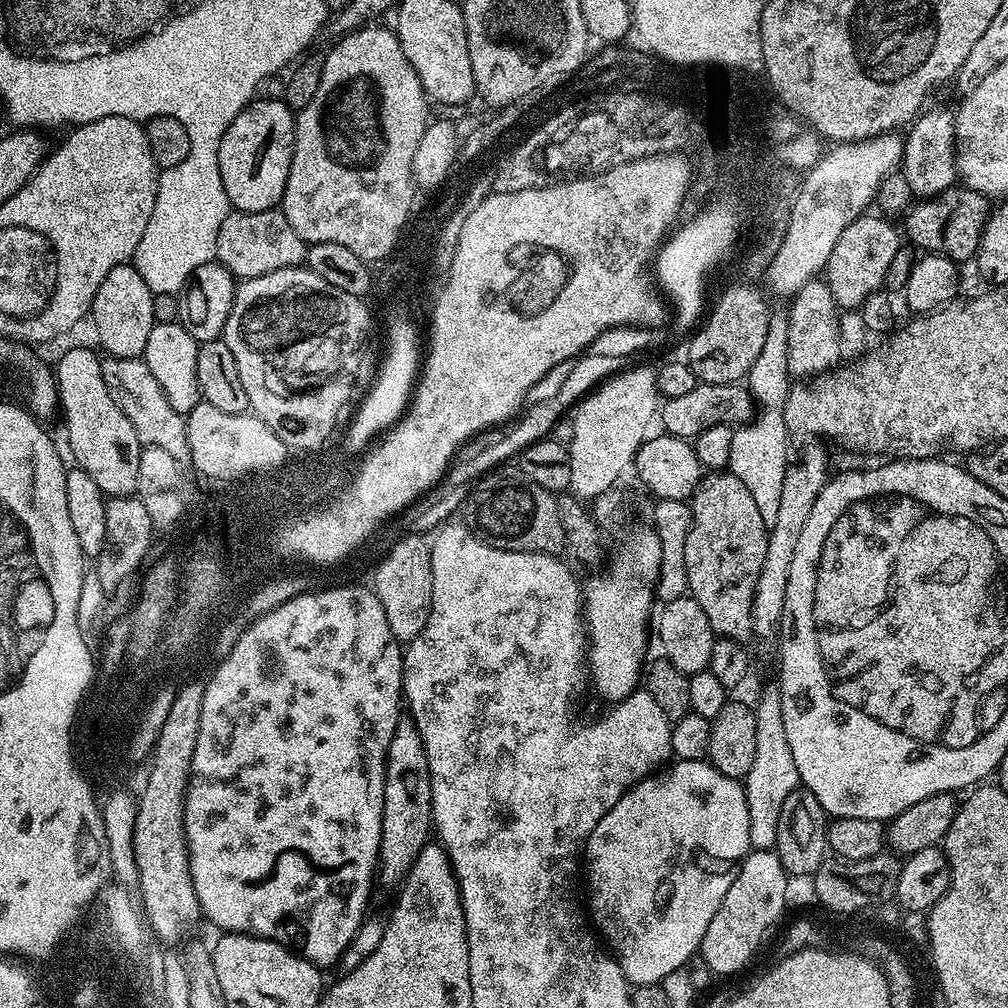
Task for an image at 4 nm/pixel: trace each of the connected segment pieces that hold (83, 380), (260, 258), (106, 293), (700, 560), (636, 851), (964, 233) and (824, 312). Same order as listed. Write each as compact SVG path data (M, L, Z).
M68 348L54 364L54 375L58 394L60 395L59 411L64 412L64 432L68 435L68 448L72 451L75 467L86 470L94 482L103 490L105 497L131 496L138 486L138 458L142 447L130 418L118 410L118 402L110 398L110 392L103 381L101 357L96 357L88 348Z
M229 211L226 222L222 222L222 230L218 230L218 246L216 260L228 269L233 277L240 280L258 278L262 274L270 274L283 268L298 268L305 263L308 245L286 222L283 211L237 212Z
M131 263L114 266L114 270L110 270L106 278L102 278L102 286L98 286L98 294L94 294L90 321L92 320L93 326L96 327L96 336L109 357L143 357L146 338L150 338L150 330L157 324L152 297L146 282Z
M712 470L701 475L700 485L694 490L690 501L692 525L686 534L686 578L688 579L687 595L702 606L715 635L721 640L739 640L748 642L753 639L752 603L758 586L758 574L762 574L762 562L766 562L768 545L768 527L762 522L762 513L754 502L750 490L742 478L727 470Z
M707 759L676 760L673 765L673 768L665 767L655 774L647 776L645 780L639 780L629 792L622 794L622 798L618 798L618 802L614 802L614 806L601 818L598 826L594 826L594 830L588 835L582 849L583 863L584 860L588 863L586 908L590 913L591 923L594 928L594 923L596 923L595 931L601 937L604 935L608 939L607 947L610 949L611 955L619 962L622 974L632 986L659 984L666 978L666 974L685 967L689 958L699 953L700 943L706 934L706 926L710 926L710 918L714 918L714 914L718 914L718 906L722 906L722 898L726 898L726 890L730 890L730 882L734 882L734 878L740 873L741 863L752 848L750 810L746 802L743 783L722 774L714 765L709 764Z
M953 186L928 199L917 199L902 217L902 232L907 239L909 236L913 240L911 243L917 249L924 248L925 253L936 253L961 262L975 257L989 211L989 197L972 188Z
M817 278L806 282L806 286L802 286L802 290L791 297L789 304L792 305L786 309L789 322L787 363L791 375L811 378L833 371L842 360L839 352L839 320L842 312L830 294L827 279Z

